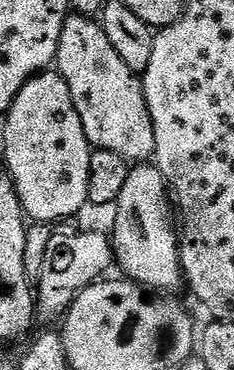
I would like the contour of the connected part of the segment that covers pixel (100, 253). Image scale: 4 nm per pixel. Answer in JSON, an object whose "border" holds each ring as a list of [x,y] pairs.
{"border":[[[71,233],[68,237],[56,235],[49,243],[45,267],[37,282],[35,316],[41,322],[58,322],[79,293],[99,281],[107,268],[113,265],[113,241],[103,233]]]}

